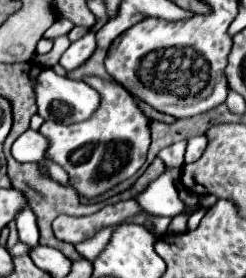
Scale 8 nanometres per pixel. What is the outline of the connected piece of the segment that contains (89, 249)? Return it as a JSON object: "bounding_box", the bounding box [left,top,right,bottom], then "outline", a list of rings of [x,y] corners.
{"bounding_box":[76,227,114,261],"outline":[[[114,227],[100,229],[94,237],[90,237],[90,239],[86,239],[86,241],[78,243],[78,245],[76,245],[76,247],[78,247],[78,253],[80,253],[84,259],[92,261],[92,259],[94,259],[94,257],[104,249],[104,247],[106,247],[106,243],[110,241],[112,231],[114,231]]]}

